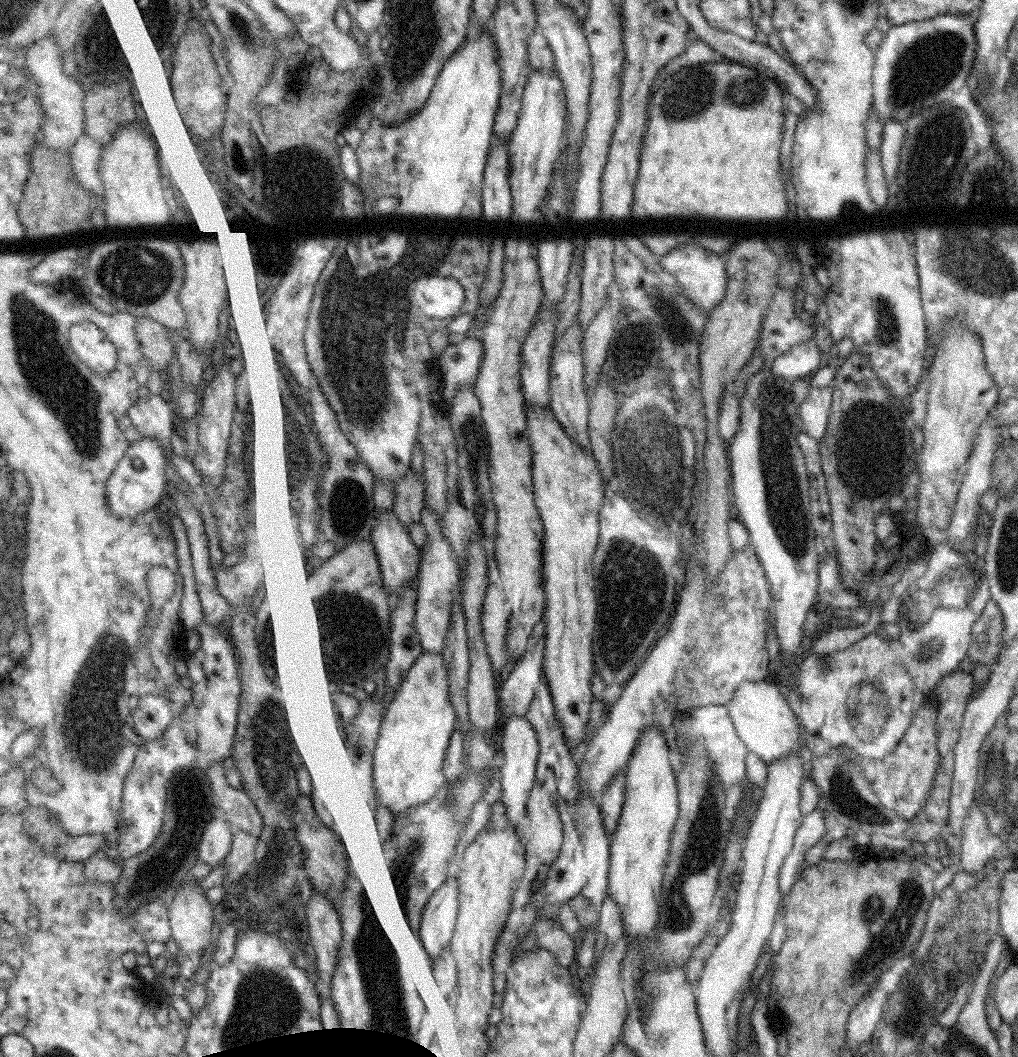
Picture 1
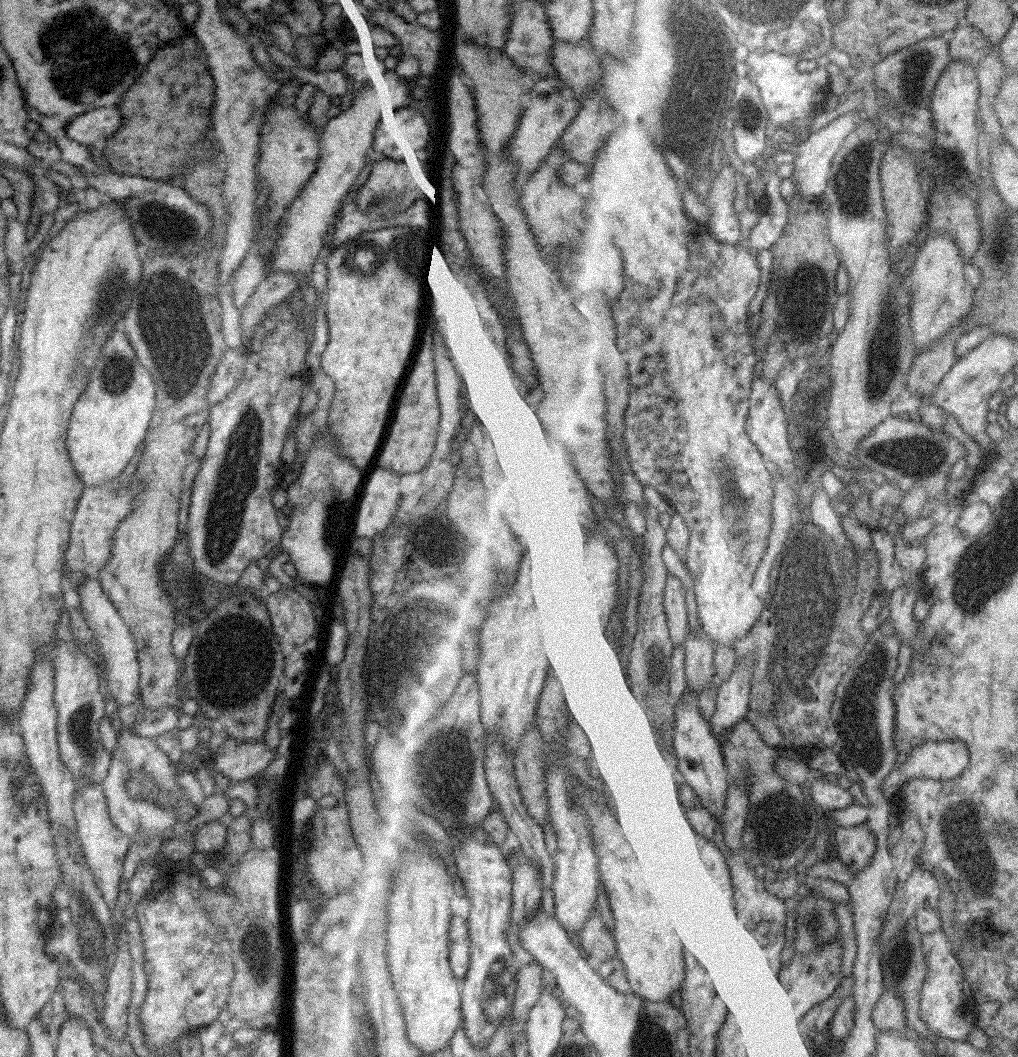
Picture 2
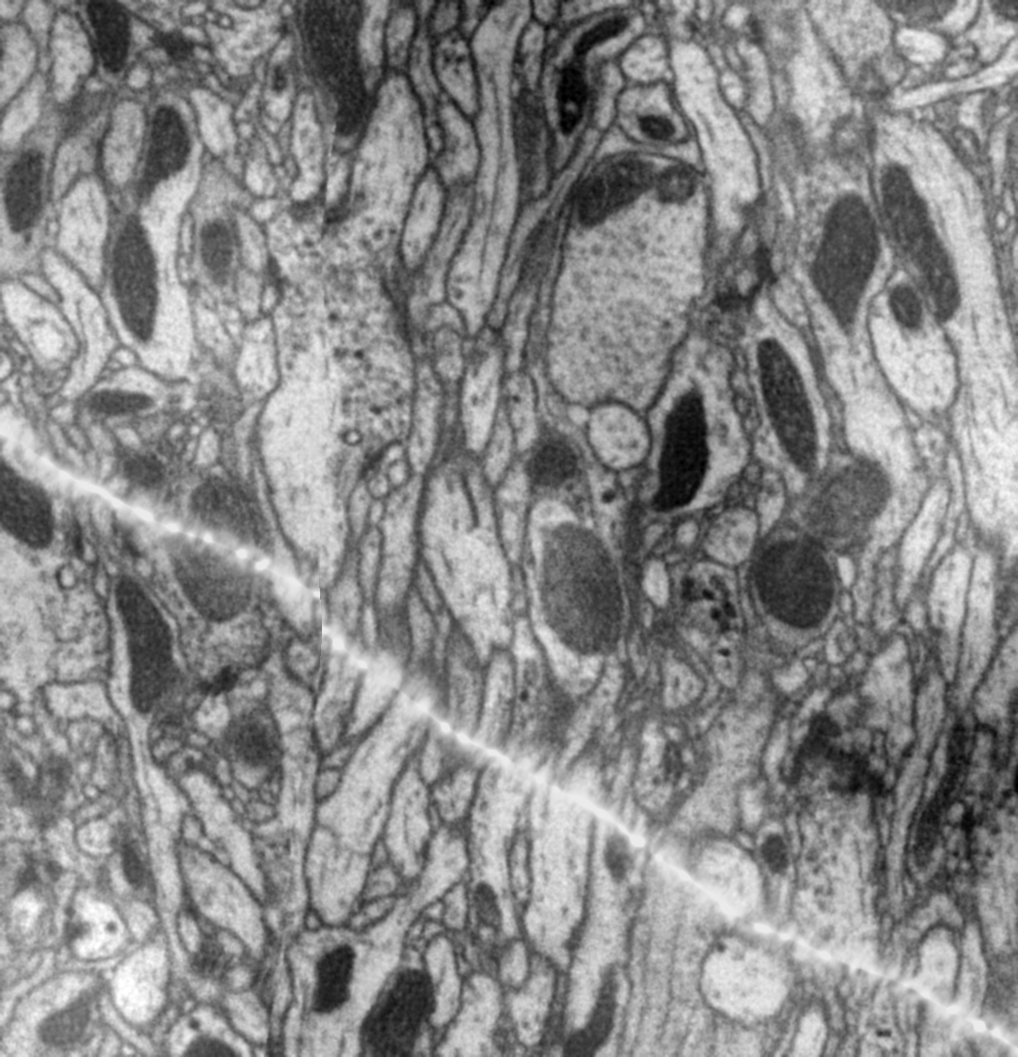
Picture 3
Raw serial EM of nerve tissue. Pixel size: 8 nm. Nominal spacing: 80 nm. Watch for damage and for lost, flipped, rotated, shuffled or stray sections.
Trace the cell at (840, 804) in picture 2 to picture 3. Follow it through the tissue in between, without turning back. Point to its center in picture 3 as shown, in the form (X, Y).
(212, 717)

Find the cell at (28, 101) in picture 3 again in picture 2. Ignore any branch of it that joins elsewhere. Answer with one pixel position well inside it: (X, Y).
(1016, 180)

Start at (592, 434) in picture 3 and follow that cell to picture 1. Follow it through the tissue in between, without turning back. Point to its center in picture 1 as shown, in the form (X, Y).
(703, 278)

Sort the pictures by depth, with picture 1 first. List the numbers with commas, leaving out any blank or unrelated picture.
1, 2, 3

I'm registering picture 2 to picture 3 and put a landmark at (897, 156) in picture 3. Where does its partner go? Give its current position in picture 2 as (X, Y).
(115, 233)

